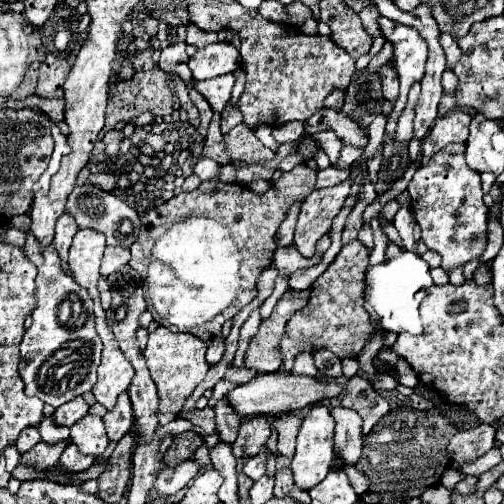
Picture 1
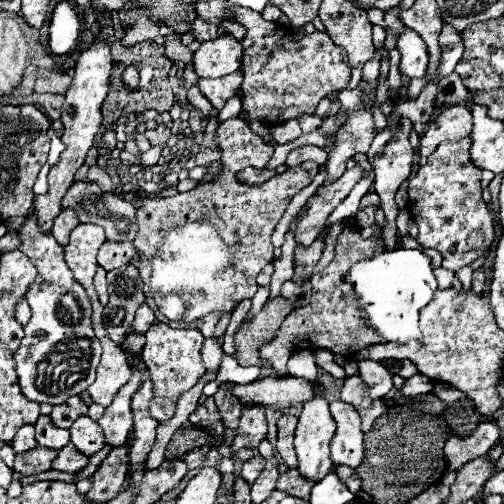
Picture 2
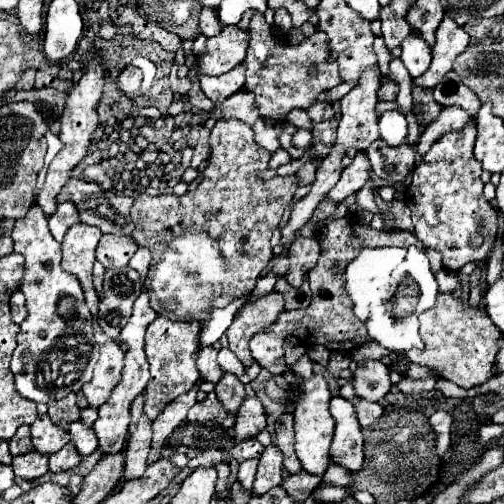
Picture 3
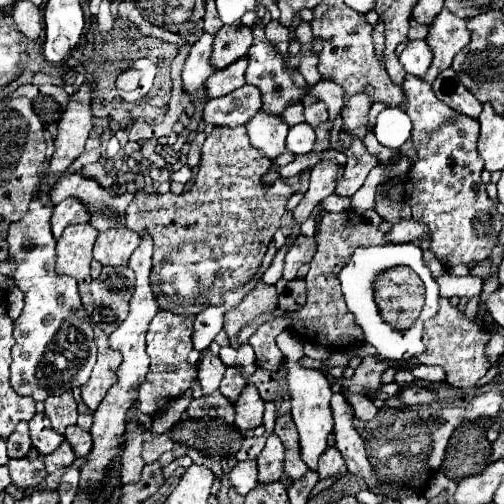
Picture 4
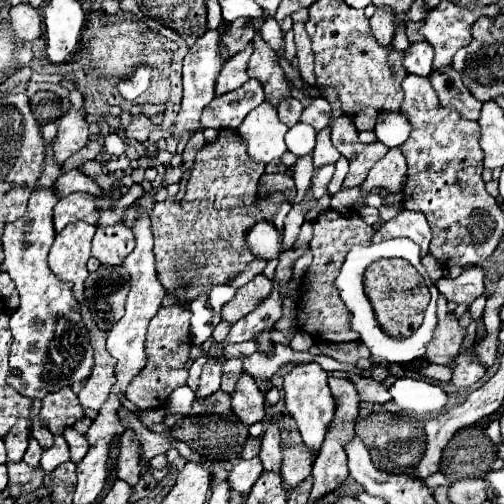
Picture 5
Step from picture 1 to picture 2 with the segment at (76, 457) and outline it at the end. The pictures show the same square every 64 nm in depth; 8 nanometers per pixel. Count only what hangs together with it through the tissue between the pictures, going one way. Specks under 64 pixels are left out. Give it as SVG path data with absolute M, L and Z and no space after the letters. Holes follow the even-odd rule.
M70 442L66 448L62 448L62 450L58 452L56 460L52 462L52 470L76 474L76 472L80 472L86 464L88 464L88 456L76 452L76 446Z

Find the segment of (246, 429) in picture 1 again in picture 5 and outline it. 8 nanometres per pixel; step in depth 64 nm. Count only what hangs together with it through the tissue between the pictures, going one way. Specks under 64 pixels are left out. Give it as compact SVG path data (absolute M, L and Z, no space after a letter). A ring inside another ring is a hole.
M240 374L236 382L236 390L232 392L232 412L244 424L254 424L264 418L264 394L256 386L254 378L248 374Z

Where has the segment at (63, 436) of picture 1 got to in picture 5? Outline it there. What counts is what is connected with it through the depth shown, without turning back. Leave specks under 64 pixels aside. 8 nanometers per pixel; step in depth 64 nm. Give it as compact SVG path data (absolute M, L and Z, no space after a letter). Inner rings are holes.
M34 418L34 422L32 422L32 436L40 442L42 448L52 446L52 434L50 434L50 430L42 424L40 418Z

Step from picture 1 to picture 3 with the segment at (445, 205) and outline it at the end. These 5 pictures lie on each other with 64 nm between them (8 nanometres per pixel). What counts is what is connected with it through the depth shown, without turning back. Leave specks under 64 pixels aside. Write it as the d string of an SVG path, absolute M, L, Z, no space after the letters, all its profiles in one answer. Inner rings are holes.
M470 120L468 128L460 132L446 132L440 140L432 144L432 148L422 156L422 162L412 170L410 184L406 188L406 204L412 210L414 234L424 244L424 248L438 250L442 254L442 262L448 270L458 270L468 262L482 262L490 254L494 240L498 236L498 212L482 194L482 164L474 158L472 144L476 140L476 122Z

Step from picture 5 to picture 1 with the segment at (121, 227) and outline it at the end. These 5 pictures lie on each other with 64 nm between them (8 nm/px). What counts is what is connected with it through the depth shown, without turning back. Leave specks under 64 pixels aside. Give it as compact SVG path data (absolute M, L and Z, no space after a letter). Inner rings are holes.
M108 246L102 256L102 274L108 276L130 262L130 250L124 246Z

